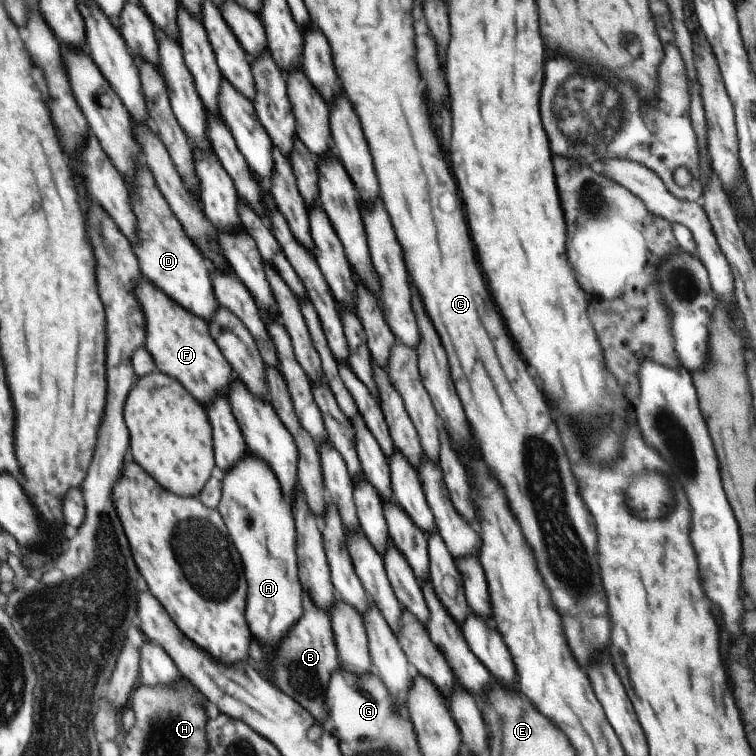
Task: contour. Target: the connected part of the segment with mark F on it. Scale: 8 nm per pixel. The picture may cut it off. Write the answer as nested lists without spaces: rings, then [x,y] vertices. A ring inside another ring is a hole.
[[[145,278],[134,284],[134,295],[145,315],[144,349],[151,355],[156,370],[178,379],[194,398],[199,398],[199,402],[209,402],[217,395],[226,396],[234,374],[221,348],[210,334],[209,323],[184,309]]]

